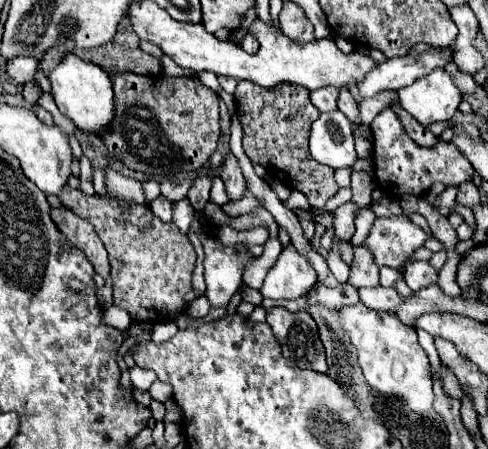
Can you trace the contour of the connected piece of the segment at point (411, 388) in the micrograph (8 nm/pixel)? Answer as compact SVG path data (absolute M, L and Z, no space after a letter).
M365 304L345 306L339 310L341 324L349 332L353 346L357 348L359 364L367 382L383 394L397 396L409 404L411 410L425 414L433 406L433 382L429 372L427 352L417 342L417 332L405 326L397 316L387 312L369 310Z

